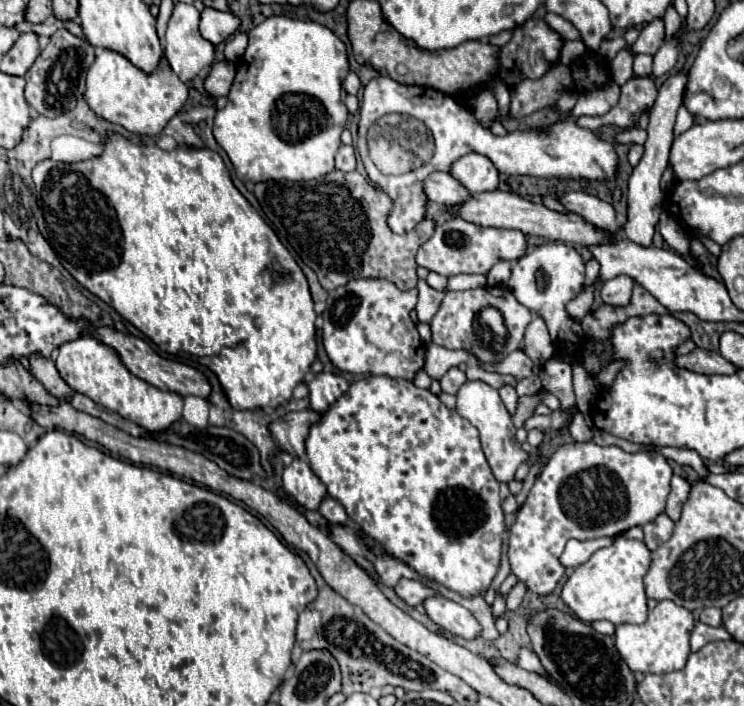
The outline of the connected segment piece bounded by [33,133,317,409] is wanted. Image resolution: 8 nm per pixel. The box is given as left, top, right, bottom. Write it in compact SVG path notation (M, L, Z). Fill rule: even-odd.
M109 133L109 139L107 139L107 143L105 143L105 147L103 147L103 155L101 155L101 157L89 159L89 161L81 161L81 163L55 163L55 161L49 161L49 159L47 159L47 161L41 161L41 163L35 165L35 169L33 169L33 181L35 181L35 189L37 189L37 203L39 203L39 213L37 213L39 231L41 231L41 235L49 241L49 245L53 247L53 251L57 253L61 265L63 265L85 289L89 289L89 291L91 291L95 297L99 297L101 301L109 303L123 319L127 319L127 321L133 323L141 333L145 333L161 351L165 351L165 353L169 353L169 355L177 355L179 351L185 351L185 353L191 353L191 355L199 357L199 359L201 359L201 365L209 367L209 369L217 375L217 379L219 379L219 383L221 383L221 389L223 389L223 393L225 393L225 397L227 397L227 401L229 401L229 405L231 405L233 409L261 409L261 407L273 407L273 409L275 409L275 407L279 407L279 405L285 405L285 403L293 397L293 389L295 389L299 383L303 383L303 379L305 379L305 375L309 373L313 361L317 359L317 339L315 339L315 333L317 333L317 329L315 329L317 313L315 313L315 309L313 309L311 291L309 291L307 279L305 279L301 267L297 265L297 261L295 261L295 259L291 257L291 253L283 247L283 243L279 241L279 237L275 235L275 231L261 219L261 215L251 207L251 203L237 191L237 187L233 185L231 175L229 175L229 171L227 171L223 159L221 159L215 151L209 151L209 149L183 149L183 147L177 147L177 149L173 149L173 151L163 151L163 149L159 149L157 145L133 145L133 143L129 143L125 137L121 137L121 135L111 135L111 133ZM177 269L179 269L179 285L173 287L173 285L171 285L171 279L177 277Z

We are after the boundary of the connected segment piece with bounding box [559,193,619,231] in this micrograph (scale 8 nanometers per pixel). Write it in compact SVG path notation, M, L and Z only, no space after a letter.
M567 193L559 201L565 205L567 211L577 213L583 219L589 219L589 223L597 227L609 227L609 231L619 231L615 209L611 203L587 193Z

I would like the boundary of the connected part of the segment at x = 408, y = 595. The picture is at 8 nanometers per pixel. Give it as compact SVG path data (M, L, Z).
M401 579L397 585L395 585L395 593L397 597L401 597L407 605L419 605L423 603L423 599L431 597L431 595L437 595L433 589L425 587L420 581L411 581L411 579Z

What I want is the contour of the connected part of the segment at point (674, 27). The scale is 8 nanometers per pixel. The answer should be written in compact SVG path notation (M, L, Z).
M669 7L663 21L665 21L665 39L673 39L673 35L679 31L683 19L679 17L679 13L673 7Z

